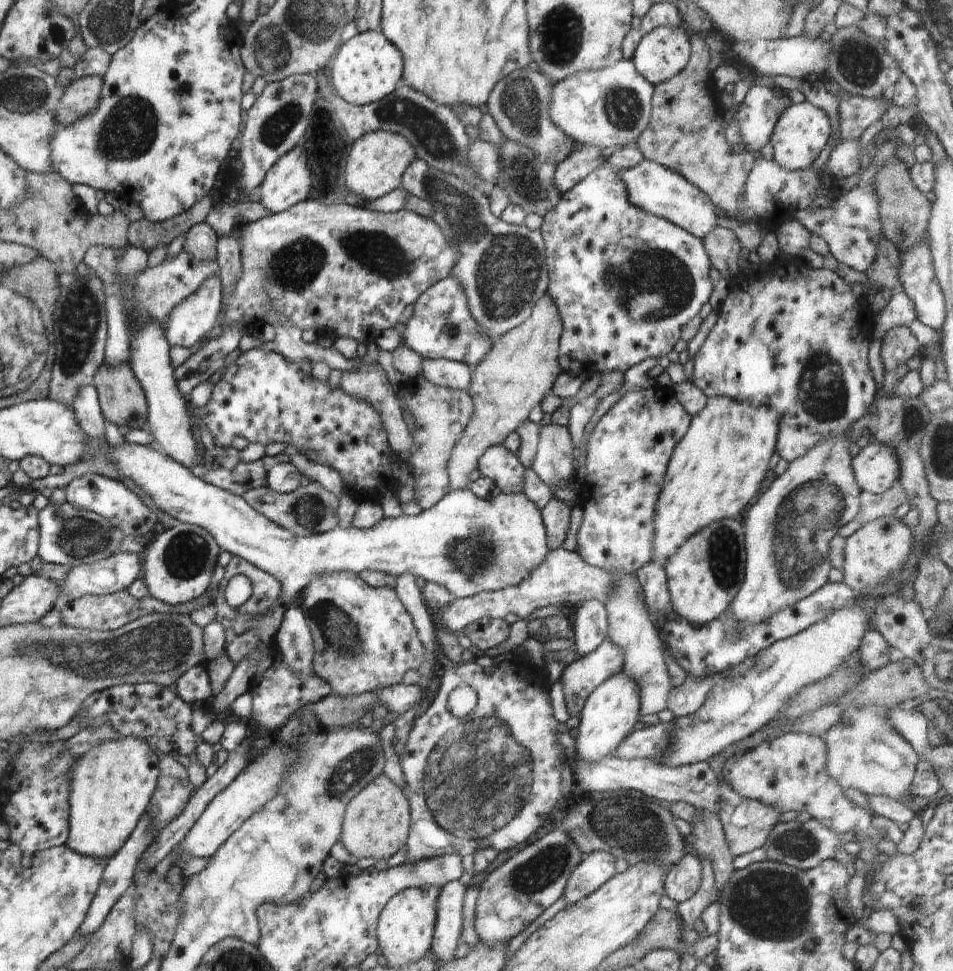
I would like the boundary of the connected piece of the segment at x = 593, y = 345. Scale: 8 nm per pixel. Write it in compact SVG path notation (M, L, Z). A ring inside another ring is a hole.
M607 161L602 166L598 166L596 170L592 170L581 182L570 188L568 192L561 194L558 204L550 212L546 212L544 223L539 229L545 243L545 264L549 275L549 286L546 294L552 298L552 302L558 308L563 323L563 332L559 341L559 366L564 373L572 372L572 376L574 376L574 372L576 372L576 376L580 374L580 368L588 368L588 364L594 366L596 372L600 372L601 375L604 372L616 372L616 370L626 373L632 366L640 364L645 359L660 359L666 356L681 338L682 326L699 314L704 304L709 302L714 290L715 283L710 280L709 276L712 262L704 250L702 239L692 236L666 218L649 214L640 206L631 204L628 190L626 190L626 186L624 186L624 182L618 176L617 171ZM624 308L632 308L632 314L628 316L628 312Z

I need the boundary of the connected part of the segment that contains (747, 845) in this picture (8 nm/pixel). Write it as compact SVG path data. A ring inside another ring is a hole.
M720 776L718 786L720 786L720 810L718 810L718 819L722 824L730 854L736 858L745 853L752 852L755 848L763 847L764 842L768 840L768 834L770 834L772 828L780 823L782 812L778 812L774 806L768 806L768 804L764 804L760 800L752 800L752 798L740 796Z

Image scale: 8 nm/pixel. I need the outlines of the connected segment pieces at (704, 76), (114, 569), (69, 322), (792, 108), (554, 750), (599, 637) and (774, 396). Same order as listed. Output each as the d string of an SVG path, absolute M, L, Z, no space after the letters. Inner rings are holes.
M696 32L689 42L691 54L684 70L654 86L650 124L640 134L635 146L645 160L682 174L688 182L698 186L714 206L732 217L737 213L738 200L758 155L745 149L740 153L732 152L732 144L726 139L726 127L722 125L725 109L720 104L720 91L716 89L707 68L710 63L709 46L705 36Z
M136 551L120 552L106 558L104 561L71 567L68 570L68 574L66 574L66 578L58 582L58 586L61 586L62 594L67 599L66 602L88 595L101 596L113 594L129 589L137 581L143 568Z
M80 262L72 272L58 275L61 298L56 302L53 344L56 360L49 386L49 400L65 403L71 407L78 390L92 385L94 374L104 363L107 340L107 314L104 306L104 286L84 262Z
M807 101L801 104L791 103L778 118L771 137L774 148L773 160L786 170L805 170L818 158L832 136L832 130L830 118L822 108Z
M468 658L461 664L456 665L454 668L448 668L442 680L440 680L440 690L438 690L438 696L434 698L434 702L428 706L428 710L415 720L410 734L408 734L408 742L406 742L406 748L400 756L400 770L404 774L404 780L406 780L406 788L403 788L403 792L410 802L410 812L412 812L412 826L410 826L410 832L408 834L408 840L406 848L406 860L405 862L418 862L421 859L435 858L438 856L460 855L464 857L472 854L473 856L482 850L482 848L494 848L498 853L504 852L508 849L516 848L520 844L527 842L532 834L538 832L545 820L555 810L555 807L561 798L561 782L562 782L562 770L564 768L564 761L562 761L560 755L562 755L561 746L559 745L560 734L558 733L558 724L554 718L554 710L552 701L550 698L550 688L552 684L546 680L546 674L544 674L544 665L537 667L530 662L519 663L518 660L511 659L505 663L505 668L494 667L494 672L490 675L486 675L485 668L482 668L475 659ZM460 684L468 684L477 695L477 706L474 708L474 712L470 712L468 716L464 718L458 718L454 716L450 710L448 710L448 698L450 692L456 690Z
M600 600L580 603L576 611L573 630L575 633L573 649L580 657L597 650L607 638L607 610Z
M780 258L774 262L776 270L774 272L765 272L764 276L754 278L754 280L746 280L746 282L738 282L738 278L734 278L730 282L730 292L722 302L721 309L719 310L718 322L714 324L714 328L710 330L708 338L704 340L702 348L696 352L694 356L694 382L703 394L708 398L716 396L724 396L738 402L748 402L755 407L766 406L778 415L779 430L777 435L776 450L780 454L780 458L788 463L794 462L796 458L802 458L808 450L812 450L818 442L826 440L826 438L836 438L840 434L846 434L851 429L854 422L857 422L865 416L878 396L878 388L873 378L873 373L869 366L868 352L871 343L871 336L864 335L864 322L861 312L862 304L858 303L858 299L852 294L852 287L832 270L827 269L814 269L808 265L805 260L800 258Z

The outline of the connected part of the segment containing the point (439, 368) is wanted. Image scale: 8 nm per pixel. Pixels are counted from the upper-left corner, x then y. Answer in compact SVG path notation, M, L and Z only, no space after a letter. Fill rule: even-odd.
M423 359L420 377L438 386L468 391L472 370L462 362L449 359Z

